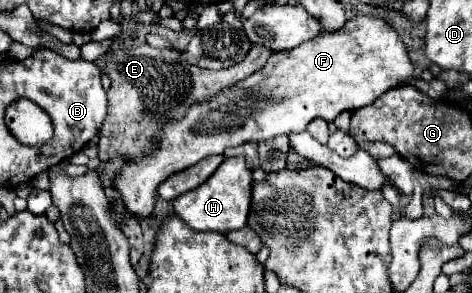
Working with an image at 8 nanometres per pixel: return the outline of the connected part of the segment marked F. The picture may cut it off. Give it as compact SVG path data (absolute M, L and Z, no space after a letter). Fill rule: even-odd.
M357 16L347 20L339 32L321 32L297 48L275 52L261 70L215 98L193 104L183 120L167 122L159 148L143 160L127 162L115 180L115 190L129 212L151 216L157 186L173 172L211 154L223 154L229 146L303 132L313 118L333 122L341 112L369 106L383 92L403 86L411 78L415 78L415 66L395 28L380 18Z

